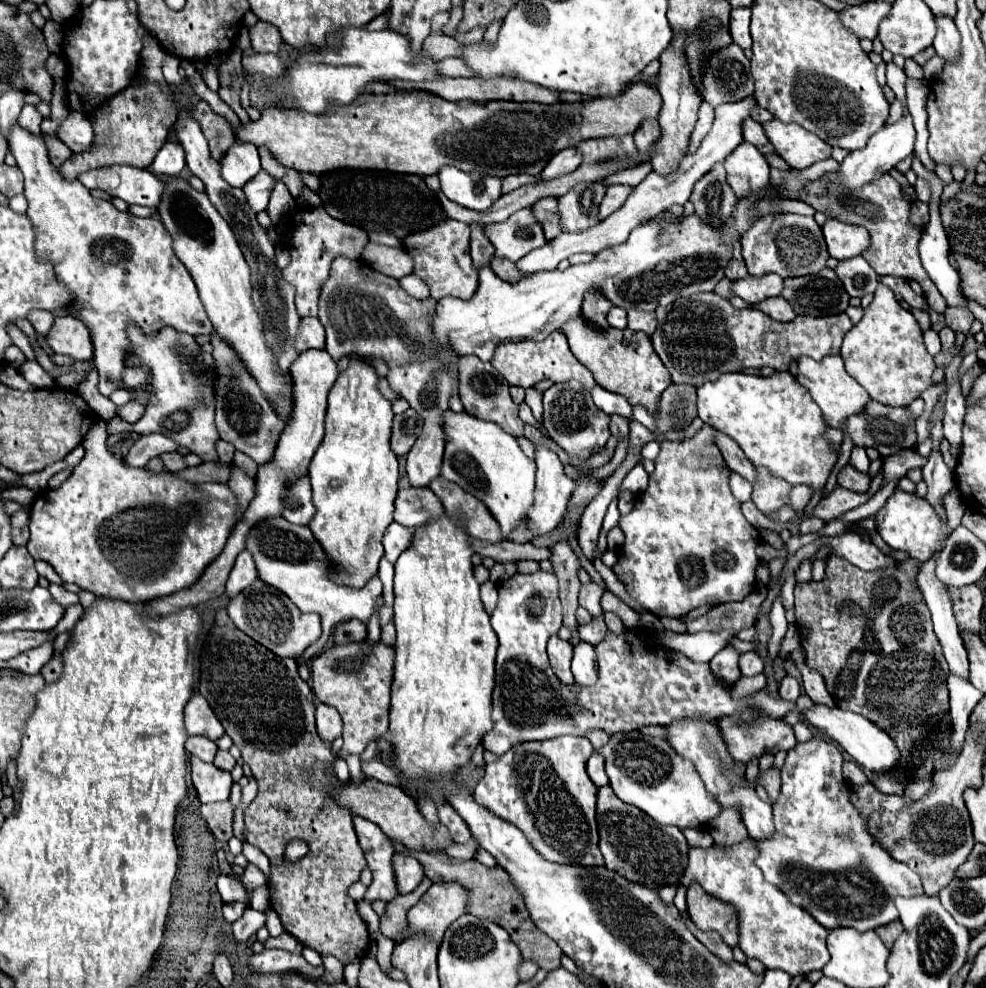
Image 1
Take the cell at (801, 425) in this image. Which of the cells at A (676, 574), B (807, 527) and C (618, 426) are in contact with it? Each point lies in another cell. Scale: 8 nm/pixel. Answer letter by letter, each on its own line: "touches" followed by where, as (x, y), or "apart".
A: touches (711, 425)
B: apart
C: apart

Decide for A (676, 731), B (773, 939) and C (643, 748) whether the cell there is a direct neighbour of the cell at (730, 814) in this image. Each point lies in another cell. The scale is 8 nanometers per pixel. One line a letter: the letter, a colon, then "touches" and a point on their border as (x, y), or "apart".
A: touches (740, 818)
B: touches (730, 845)
C: touches (714, 817)

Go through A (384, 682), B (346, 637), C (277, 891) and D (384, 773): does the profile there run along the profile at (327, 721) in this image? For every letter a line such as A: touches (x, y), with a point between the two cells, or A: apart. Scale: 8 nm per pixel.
A: touches (337, 711)
B: apart
C: touches (316, 726)
D: apart

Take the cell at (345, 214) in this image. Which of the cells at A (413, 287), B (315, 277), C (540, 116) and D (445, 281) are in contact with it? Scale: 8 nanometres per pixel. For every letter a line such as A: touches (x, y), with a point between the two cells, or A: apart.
A: apart
B: touches (343, 220)
C: touches (373, 169)
D: touches (424, 230)

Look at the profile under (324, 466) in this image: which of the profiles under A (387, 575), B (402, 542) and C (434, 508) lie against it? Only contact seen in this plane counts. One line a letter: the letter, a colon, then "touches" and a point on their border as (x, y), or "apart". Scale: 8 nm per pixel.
A: touches (378, 565)
B: touches (382, 538)
C: touches (394, 504)

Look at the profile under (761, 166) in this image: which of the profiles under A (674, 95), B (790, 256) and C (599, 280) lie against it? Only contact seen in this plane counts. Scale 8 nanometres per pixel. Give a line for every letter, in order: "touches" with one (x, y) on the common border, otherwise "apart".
A: apart
B: apart
C: touches (748, 195)

